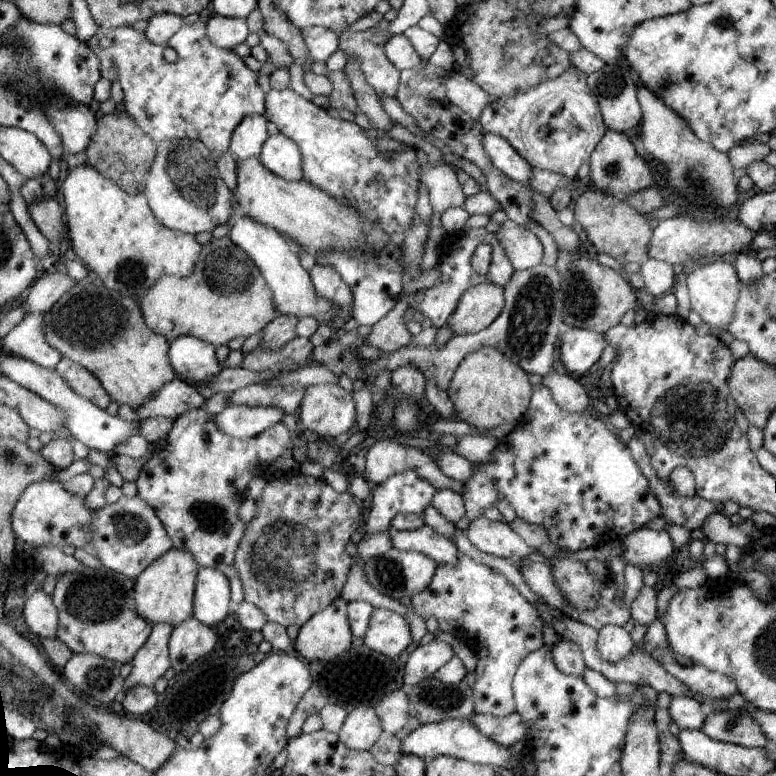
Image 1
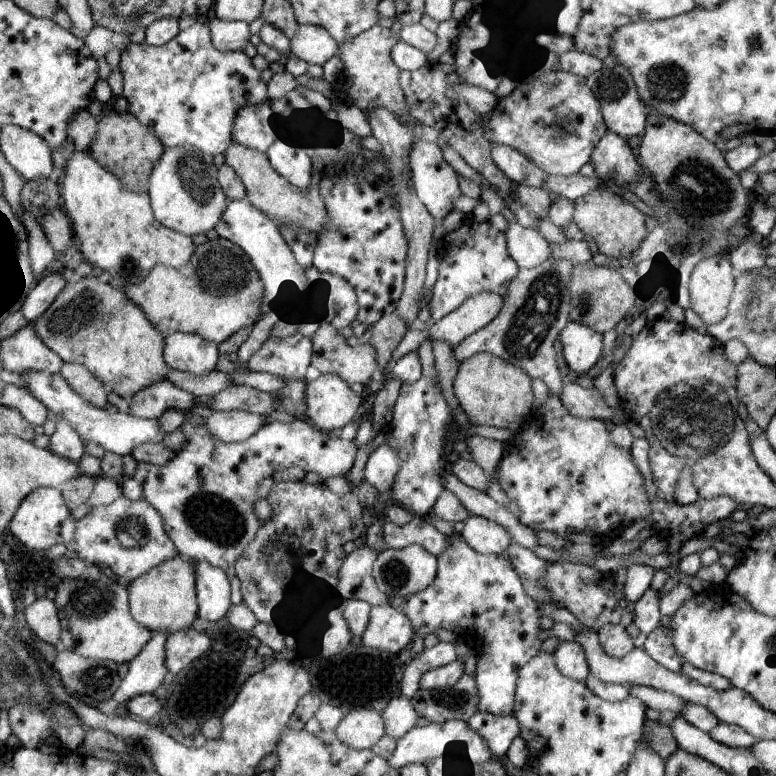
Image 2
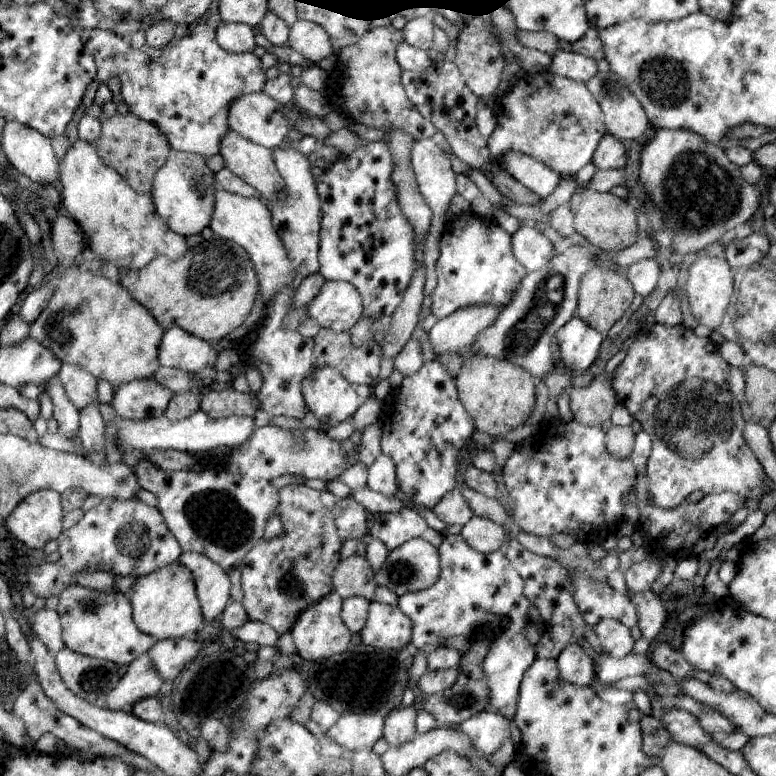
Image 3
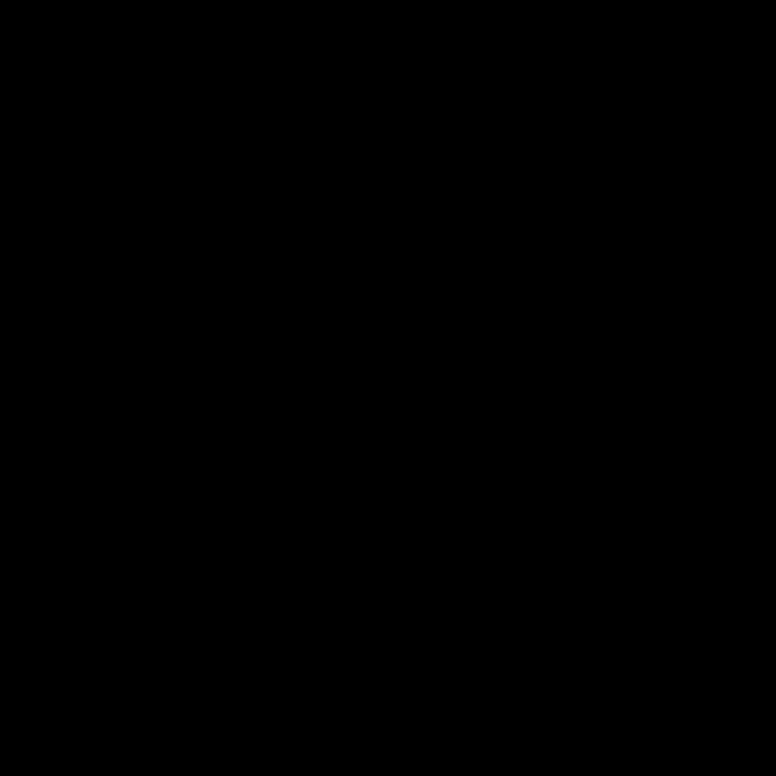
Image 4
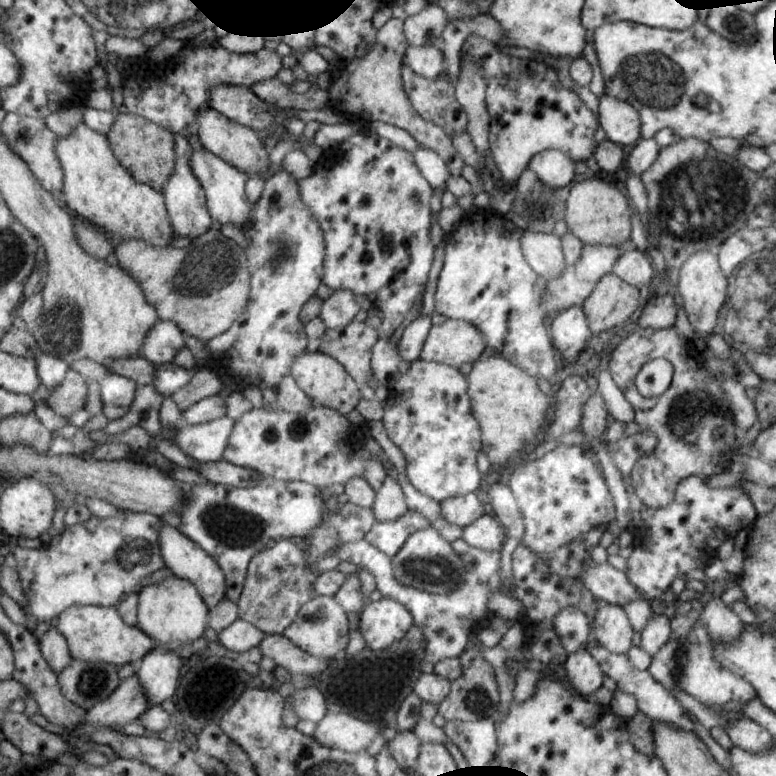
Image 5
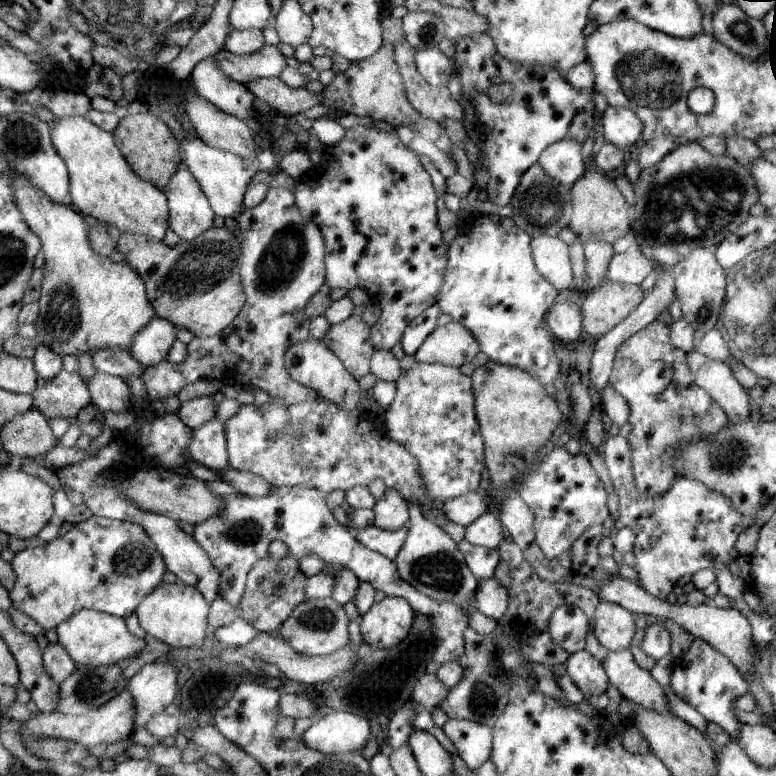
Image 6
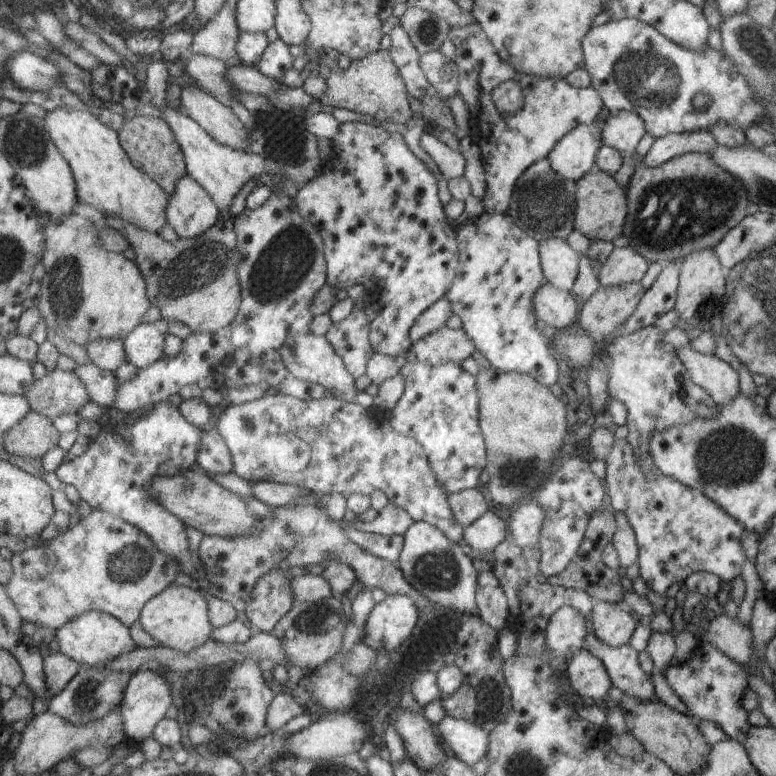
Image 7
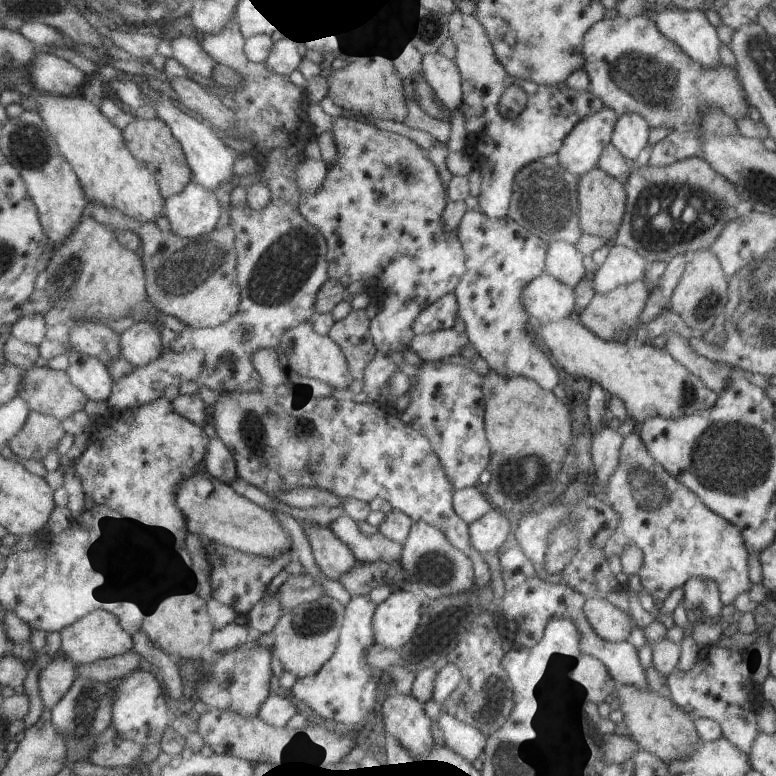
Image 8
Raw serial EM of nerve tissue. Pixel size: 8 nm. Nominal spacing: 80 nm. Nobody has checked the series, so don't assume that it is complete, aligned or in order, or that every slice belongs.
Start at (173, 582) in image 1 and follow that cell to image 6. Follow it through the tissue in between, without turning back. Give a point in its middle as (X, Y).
(177, 614)

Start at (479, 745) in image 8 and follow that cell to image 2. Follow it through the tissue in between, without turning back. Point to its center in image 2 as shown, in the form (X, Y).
(499, 732)

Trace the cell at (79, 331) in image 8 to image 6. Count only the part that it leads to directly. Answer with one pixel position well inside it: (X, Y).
(117, 362)

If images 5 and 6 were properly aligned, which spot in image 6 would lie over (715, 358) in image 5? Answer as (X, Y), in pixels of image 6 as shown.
(715, 358)

